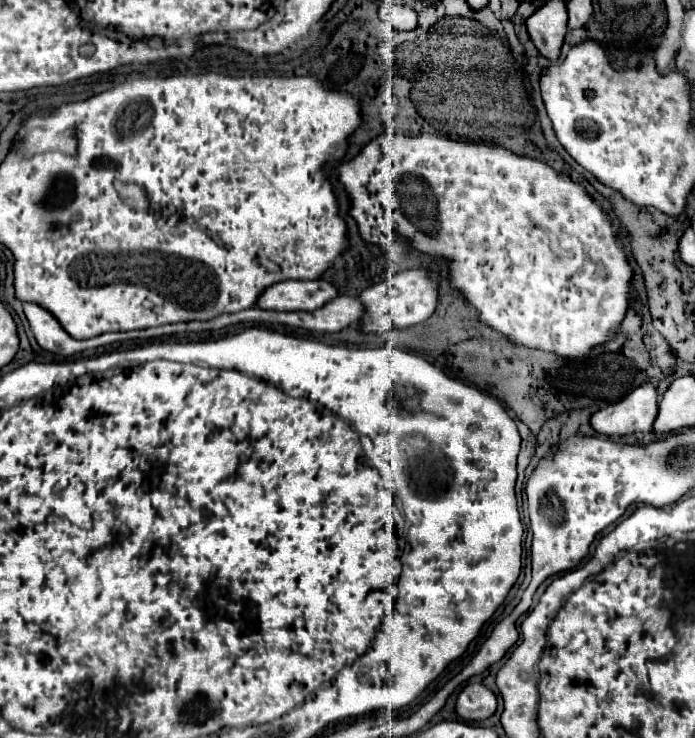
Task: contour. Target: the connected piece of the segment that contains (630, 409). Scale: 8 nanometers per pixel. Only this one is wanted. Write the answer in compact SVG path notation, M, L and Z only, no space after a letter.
M645 383L633 389L627 399L607 405L591 415L591 427L599 435L625 437L633 433L649 433L657 415L655 387Z

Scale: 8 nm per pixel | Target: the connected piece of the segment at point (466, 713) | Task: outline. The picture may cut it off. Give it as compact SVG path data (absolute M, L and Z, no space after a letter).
M469 683L455 701L455 713L465 721L483 721L497 709L497 697L481 683Z

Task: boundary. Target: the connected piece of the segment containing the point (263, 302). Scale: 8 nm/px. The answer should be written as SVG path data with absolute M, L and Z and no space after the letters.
M323 279L279 281L259 295L255 307L271 311L313 311L333 297L337 297L337 289Z

